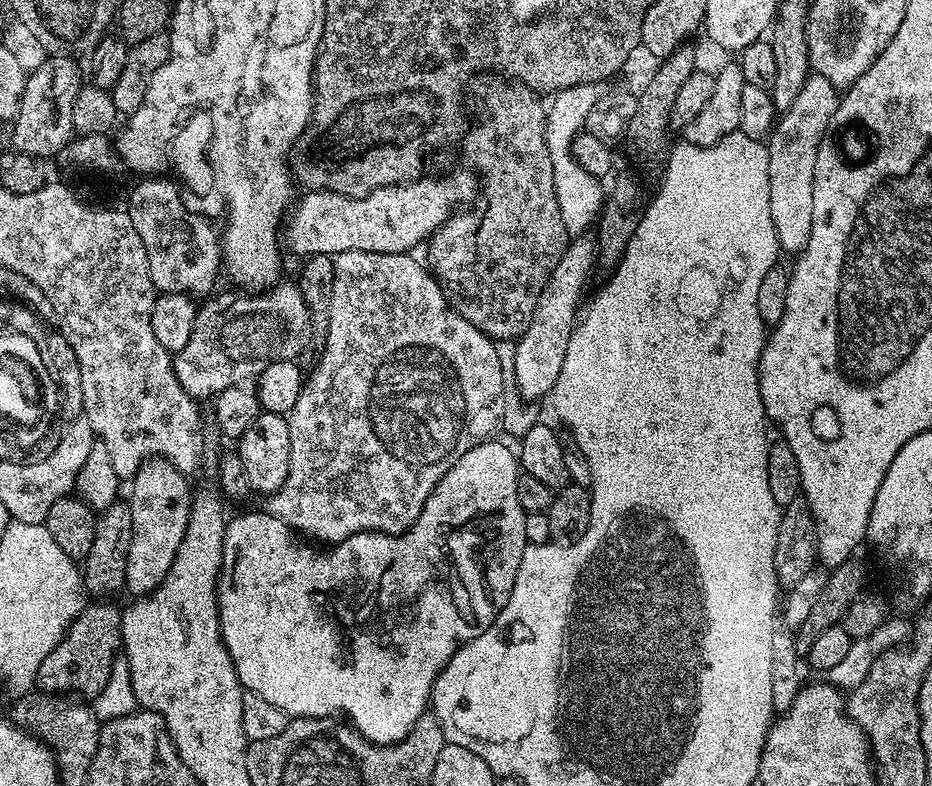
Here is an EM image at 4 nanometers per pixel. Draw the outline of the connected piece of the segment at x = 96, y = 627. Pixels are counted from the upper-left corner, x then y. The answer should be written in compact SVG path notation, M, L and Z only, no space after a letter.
M92 602L84 607L72 625L64 629L58 646L42 658L42 666L36 675L39 687L49 694L71 694L76 698L96 696L106 684L113 658L122 648L121 615L121 609L116 609L112 602Z

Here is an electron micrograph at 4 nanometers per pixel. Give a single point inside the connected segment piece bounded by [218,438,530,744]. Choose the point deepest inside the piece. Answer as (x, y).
(366, 626)

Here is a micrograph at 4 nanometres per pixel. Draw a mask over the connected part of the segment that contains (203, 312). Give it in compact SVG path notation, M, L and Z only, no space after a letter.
M277 283L267 294L216 294L197 307L190 342L175 353L172 361L172 370L189 396L215 397L216 393L247 381L247 376L259 376L270 362L299 357L308 333L308 311L299 287L284 283Z

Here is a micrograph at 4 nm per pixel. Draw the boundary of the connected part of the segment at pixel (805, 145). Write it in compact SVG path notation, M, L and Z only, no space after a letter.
M809 74L798 96L788 109L782 112L774 125L774 131L767 137L768 161L770 162L770 216L778 234L778 242L785 253L798 254L810 236L814 218L814 162L818 162L818 150L822 138L834 118L834 110L840 105L838 89L825 76Z

